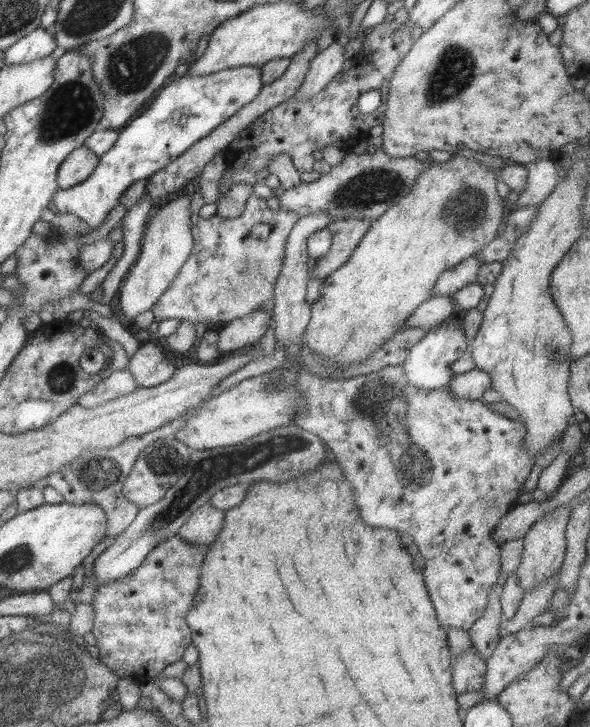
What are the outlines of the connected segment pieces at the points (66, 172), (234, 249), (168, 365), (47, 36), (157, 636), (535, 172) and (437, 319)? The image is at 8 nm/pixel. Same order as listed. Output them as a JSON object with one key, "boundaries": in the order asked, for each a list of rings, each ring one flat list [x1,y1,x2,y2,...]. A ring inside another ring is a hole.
{"boundaries":[[[85,146,73,149,59,165,56,183,59,189,68,189,87,178,98,163,98,156]],[[252,194,248,196,244,209,237,218,221,218,216,214,208,218,199,217,195,225,190,226,193,246,187,260,181,265,171,285,150,308,155,322,159,323,166,318,178,318,181,321,187,319,195,325,197,322,203,322,206,330,217,331,223,324,241,318,247,313,252,314,257,306,273,299,273,287,281,272,286,238,298,217,298,214,290,210,270,209,265,198],[257,224,269,226,269,233,265,239,251,237,251,228]],[[153,339,139,345,125,368,129,369,138,386,143,388,157,386,160,382,169,380,176,369]],[[35,28,3,51,3,65,25,65,49,56,56,47,50,29]],[[177,534,159,542,141,564,127,576,98,586,92,596,95,612,92,634,96,640,93,652,108,666,118,678,133,676,157,677,161,670,176,660,181,660,185,648,191,645,190,630,185,623,187,610,191,608,192,598,199,588,199,569,210,546,185,543]],[[539,159,522,164,527,171,525,188,517,194,517,200,508,205,503,216,513,208,538,205,553,190,559,180,553,163,549,159]],[[451,295,431,296,415,307,415,310,402,322,402,326,429,330,458,313,458,307,453,303]]]}

